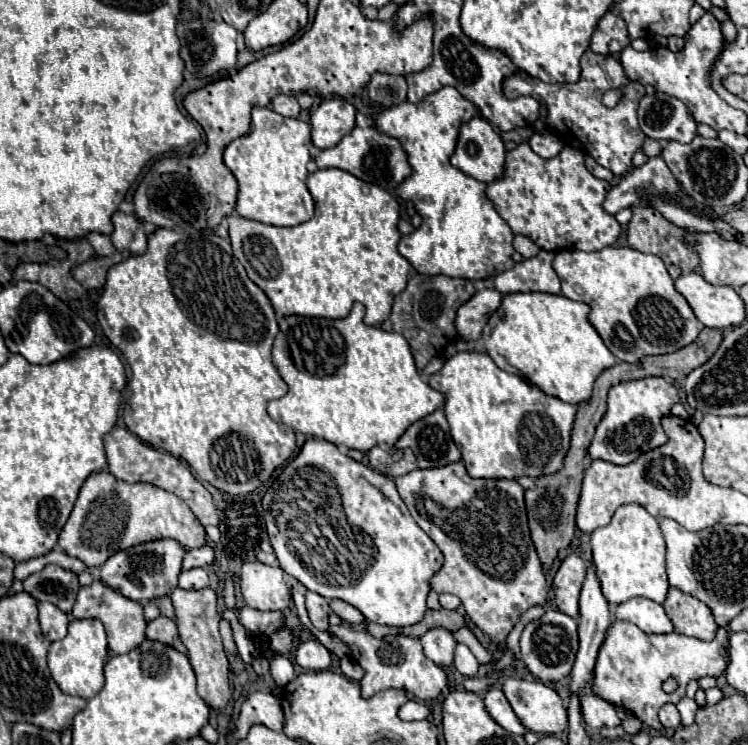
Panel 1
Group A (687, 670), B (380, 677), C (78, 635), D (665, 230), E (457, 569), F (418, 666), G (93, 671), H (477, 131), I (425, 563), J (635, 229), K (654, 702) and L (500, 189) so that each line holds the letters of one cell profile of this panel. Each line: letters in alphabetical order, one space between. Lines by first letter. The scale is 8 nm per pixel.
A K
B F
C G
D J
E
H
I
L

